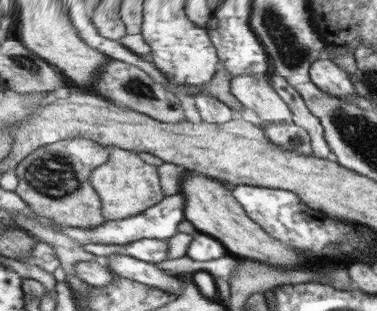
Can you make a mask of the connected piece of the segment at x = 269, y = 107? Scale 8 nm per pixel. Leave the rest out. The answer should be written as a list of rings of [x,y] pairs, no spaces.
[[[234,76],[229,82],[230,94],[256,113],[261,122],[289,122],[290,111],[270,84],[269,76]]]

